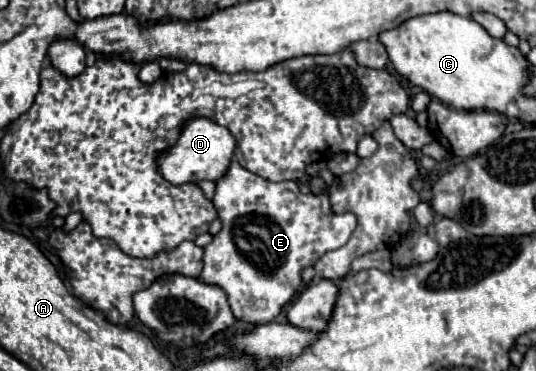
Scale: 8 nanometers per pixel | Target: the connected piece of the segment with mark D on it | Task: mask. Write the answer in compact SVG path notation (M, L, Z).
M192 118L182 126L176 144L158 152L156 166L158 166L158 172L172 184L200 182L200 180L214 182L226 172L234 156L234 148L236 148L236 140L224 126L208 118Z

